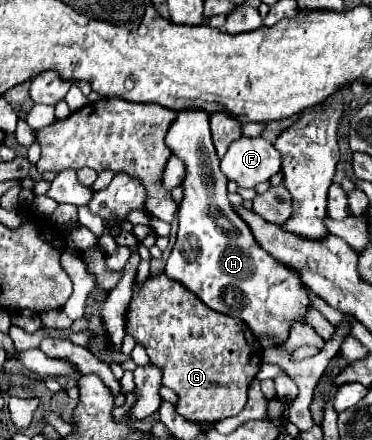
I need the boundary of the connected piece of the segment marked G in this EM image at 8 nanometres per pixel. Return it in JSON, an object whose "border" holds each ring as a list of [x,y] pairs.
{"border":[[[158,275],[134,293],[126,313],[126,331],[146,347],[150,361],[162,367],[162,383],[178,395],[176,411],[188,421],[216,423],[244,409],[248,385],[260,367],[262,347],[238,317],[210,311],[184,285]]]}

